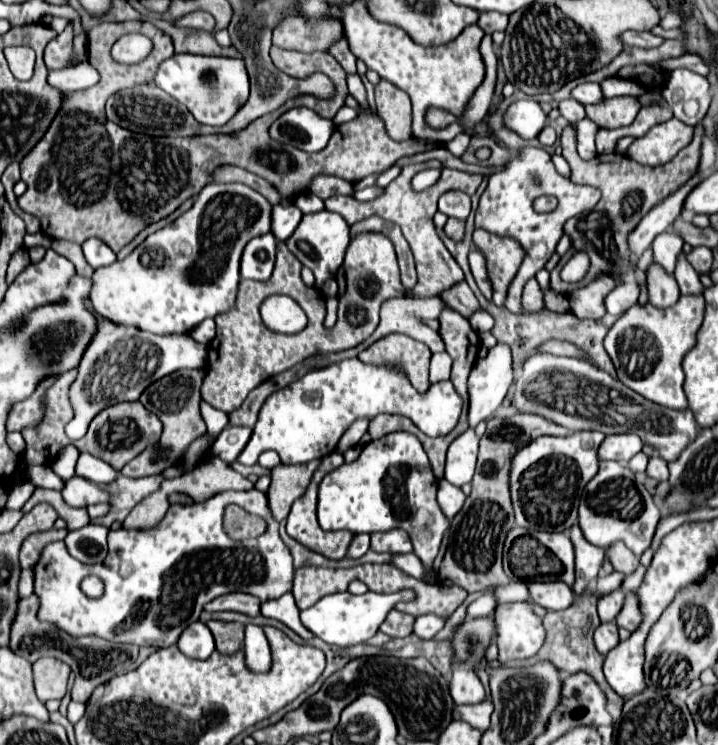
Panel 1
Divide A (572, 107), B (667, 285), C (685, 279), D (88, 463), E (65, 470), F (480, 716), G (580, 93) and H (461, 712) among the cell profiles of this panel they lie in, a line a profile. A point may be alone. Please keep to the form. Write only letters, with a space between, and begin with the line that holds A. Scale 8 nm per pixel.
A
B
C
D
E
F H
G

